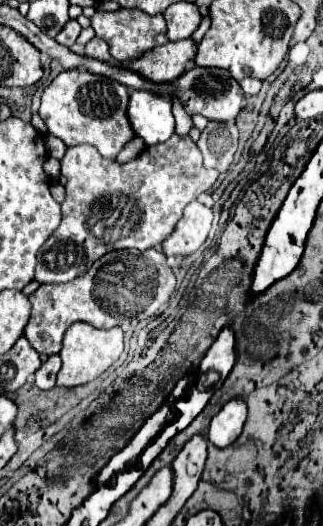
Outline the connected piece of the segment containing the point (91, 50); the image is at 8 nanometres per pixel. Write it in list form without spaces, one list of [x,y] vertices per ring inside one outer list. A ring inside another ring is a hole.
[[[93,37],[87,45],[85,45],[85,55],[87,57],[93,57],[93,59],[99,59],[99,61],[111,61],[111,55],[109,55],[109,47],[103,39],[99,37]]]

